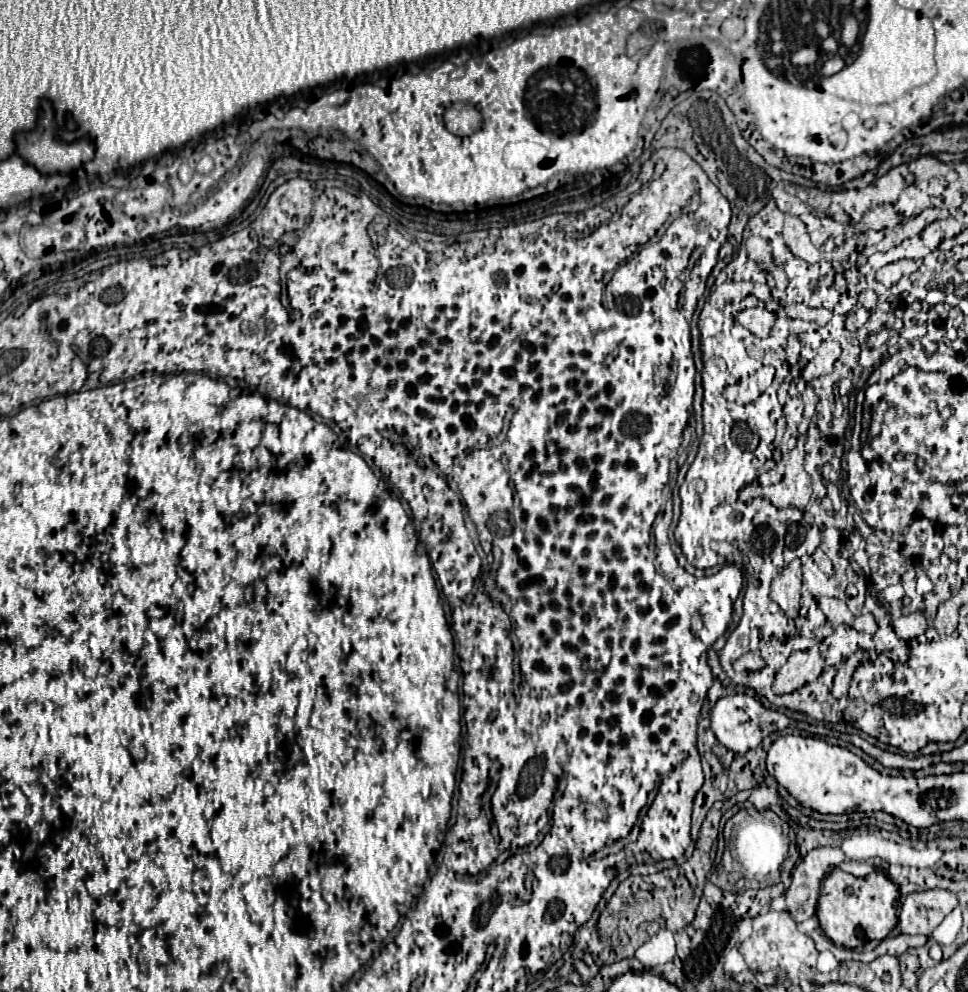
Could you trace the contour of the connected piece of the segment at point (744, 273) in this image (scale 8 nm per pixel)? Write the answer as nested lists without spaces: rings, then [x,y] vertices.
[[[740,248],[737,257],[717,276],[715,283],[722,284],[726,280],[750,281],[752,278],[756,281],[757,273],[761,271],[754,261],[747,258],[746,250]]]

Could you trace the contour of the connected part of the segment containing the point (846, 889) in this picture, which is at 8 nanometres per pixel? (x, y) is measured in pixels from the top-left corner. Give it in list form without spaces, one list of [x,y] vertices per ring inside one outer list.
[[[834,869],[822,885],[816,917],[820,921],[820,929],[834,945],[862,949],[870,941],[882,941],[888,937],[888,933],[896,927],[898,907],[900,891],[882,871],[856,877],[842,869]]]

